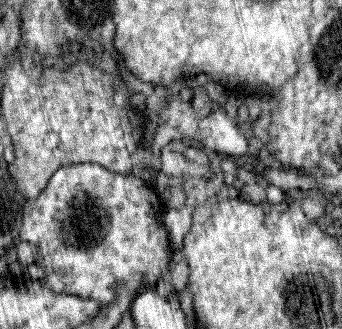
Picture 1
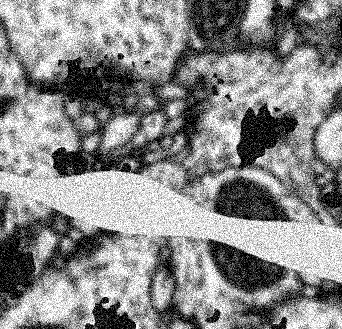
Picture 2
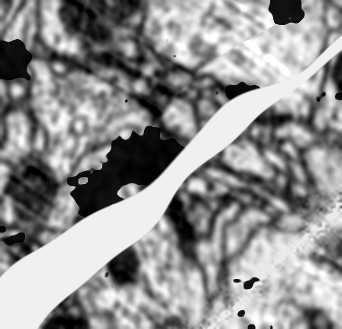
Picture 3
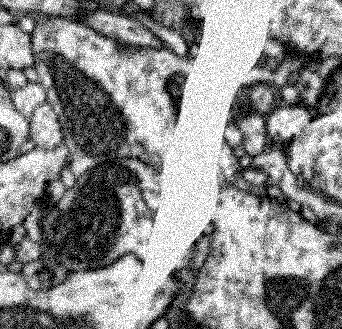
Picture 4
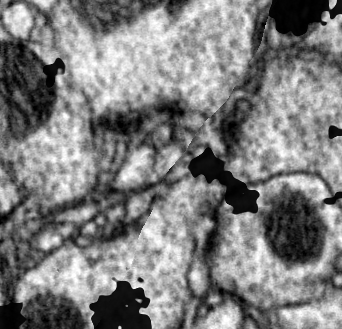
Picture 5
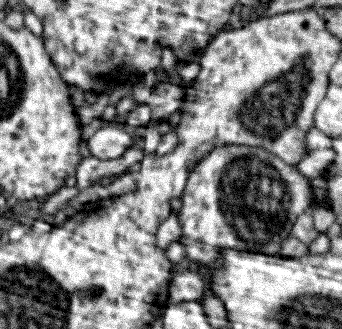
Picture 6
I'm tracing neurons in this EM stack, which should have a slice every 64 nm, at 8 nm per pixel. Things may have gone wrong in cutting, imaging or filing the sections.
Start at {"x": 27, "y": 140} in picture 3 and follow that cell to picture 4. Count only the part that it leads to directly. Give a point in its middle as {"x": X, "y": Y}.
{"x": 45, "y": 130}

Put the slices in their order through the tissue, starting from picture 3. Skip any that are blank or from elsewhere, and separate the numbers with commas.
3, 1, 5, 2, 6, 4

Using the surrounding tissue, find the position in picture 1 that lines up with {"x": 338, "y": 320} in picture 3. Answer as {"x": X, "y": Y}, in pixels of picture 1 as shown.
{"x": 330, "y": 297}

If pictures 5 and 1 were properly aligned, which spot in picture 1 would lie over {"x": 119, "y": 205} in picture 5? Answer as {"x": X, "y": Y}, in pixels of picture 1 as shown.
{"x": 244, "y": 170}

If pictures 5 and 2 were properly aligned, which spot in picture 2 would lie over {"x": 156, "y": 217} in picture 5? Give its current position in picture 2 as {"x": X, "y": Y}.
{"x": 118, "y": 255}

